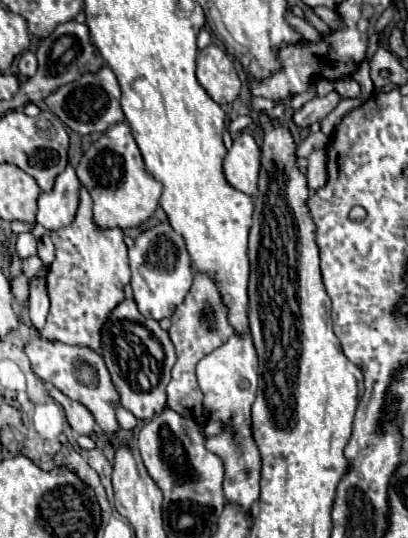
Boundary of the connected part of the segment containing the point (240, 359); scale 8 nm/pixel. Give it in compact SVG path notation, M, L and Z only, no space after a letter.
M234 333L222 347L206 355L196 365L198 385L204 393L204 407L208 409L210 419L224 421L224 431L206 441L208 451L222 457L226 475L224 475L224 495L226 501L238 503L250 513L250 505L258 499L258 481L260 481L260 453L252 439L250 429L250 407L256 399L258 387L258 355L252 343L252 335Z

